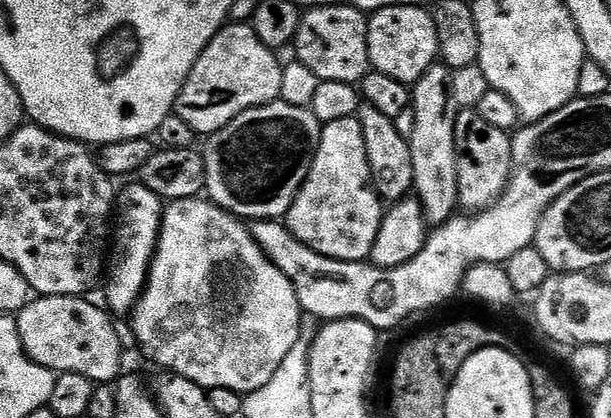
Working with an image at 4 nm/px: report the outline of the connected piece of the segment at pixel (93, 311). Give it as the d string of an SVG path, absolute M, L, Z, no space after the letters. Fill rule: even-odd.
M35 296L16 314L18 334L22 340L22 350L33 361L53 369L55 373L75 373L84 375L95 383L117 382L122 369L122 341L118 338L118 329L113 325L111 314L105 308L93 305L80 297L44 297Z

